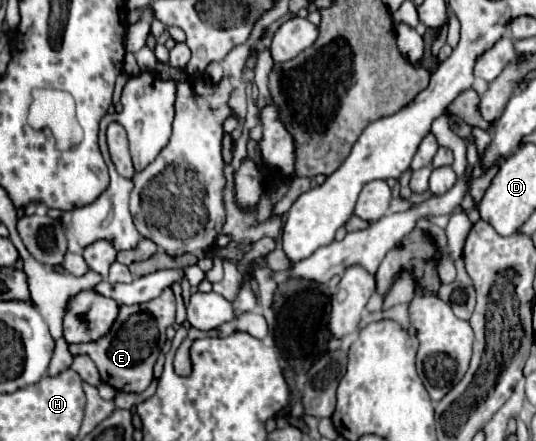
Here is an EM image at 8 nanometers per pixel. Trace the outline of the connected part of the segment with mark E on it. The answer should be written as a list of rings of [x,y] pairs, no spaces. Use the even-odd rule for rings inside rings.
[[[172,289],[162,291],[162,295],[158,295],[156,299],[148,301],[148,303],[136,305],[136,309],[122,307],[118,313],[118,319],[114,321],[114,327],[108,331],[108,335],[104,335],[98,341],[70,345],[70,351],[68,351],[64,337],[60,337],[56,341],[56,349],[54,349],[50,367],[48,367],[48,375],[58,375],[58,373],[66,371],[72,365],[72,359],[74,359],[72,355],[84,353],[96,363],[104,383],[108,383],[116,391],[142,393],[154,379],[152,369],[160,355],[160,347],[166,343],[166,329],[174,323],[174,317],[176,317],[176,299],[174,299]]]

